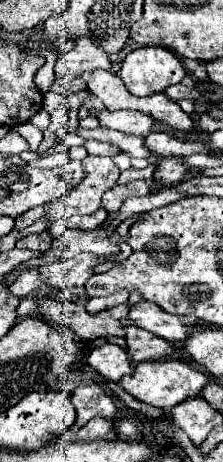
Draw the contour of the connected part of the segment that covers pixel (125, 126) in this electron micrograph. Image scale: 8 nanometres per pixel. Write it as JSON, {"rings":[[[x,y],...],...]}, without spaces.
{"rings":[[[99,109],[97,119],[99,119],[101,127],[117,129],[117,131],[139,135],[139,137],[147,137],[155,125],[155,119],[149,119],[149,115],[137,113],[137,111],[115,111],[115,113],[111,113],[107,109]]]}

